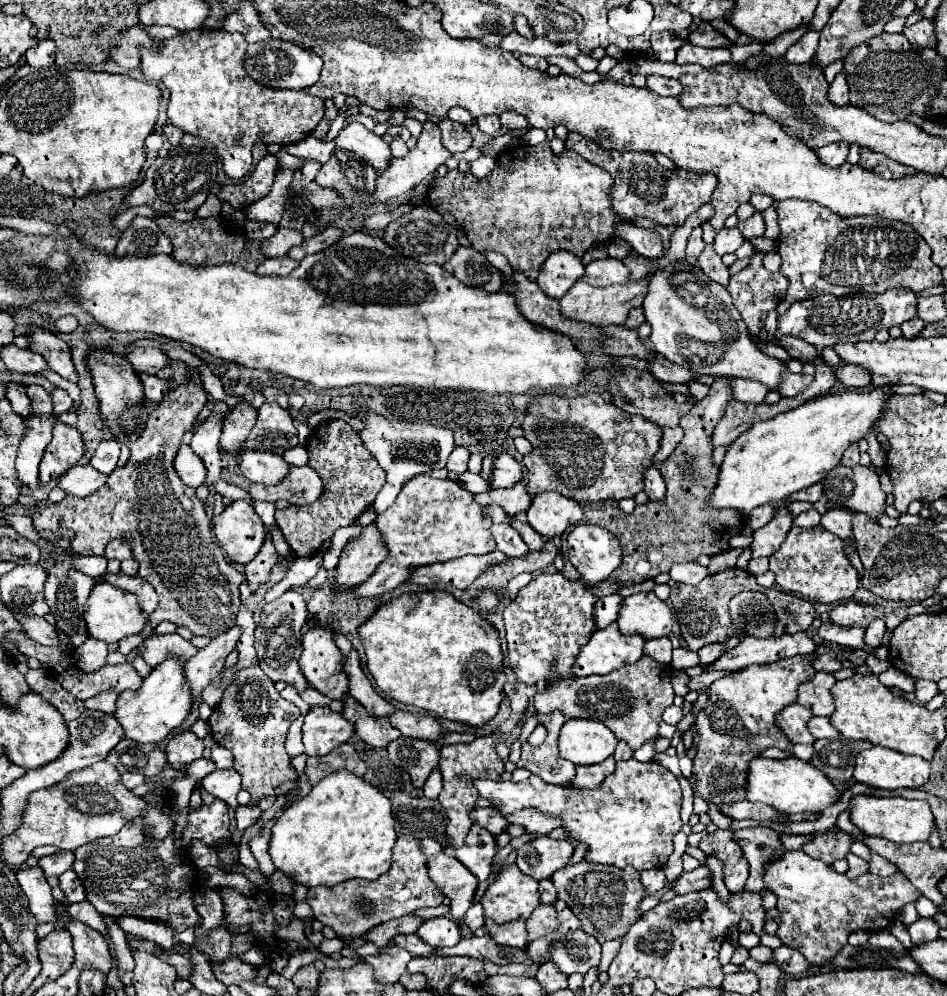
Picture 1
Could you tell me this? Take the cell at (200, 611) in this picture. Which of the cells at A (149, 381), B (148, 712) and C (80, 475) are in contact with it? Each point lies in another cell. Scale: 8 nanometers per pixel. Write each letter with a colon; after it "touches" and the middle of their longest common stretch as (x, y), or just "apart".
A: touches (153, 402)
B: apart
C: touches (92, 493)

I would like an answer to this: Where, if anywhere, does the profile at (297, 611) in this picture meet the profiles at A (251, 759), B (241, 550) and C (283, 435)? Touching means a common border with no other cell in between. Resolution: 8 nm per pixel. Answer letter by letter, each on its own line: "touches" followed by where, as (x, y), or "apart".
A: touches (266, 674)
B: apart
C: apart

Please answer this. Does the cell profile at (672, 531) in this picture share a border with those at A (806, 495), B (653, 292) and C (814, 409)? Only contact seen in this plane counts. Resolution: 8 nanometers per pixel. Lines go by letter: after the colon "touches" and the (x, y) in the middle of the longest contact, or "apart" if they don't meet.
A: apart
B: touches (724, 375)
C: touches (721, 508)

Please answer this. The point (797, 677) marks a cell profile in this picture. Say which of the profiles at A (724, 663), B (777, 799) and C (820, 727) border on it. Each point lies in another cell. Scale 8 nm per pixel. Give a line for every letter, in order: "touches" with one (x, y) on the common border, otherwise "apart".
A: touches (768, 663)
B: touches (747, 774)
C: apart

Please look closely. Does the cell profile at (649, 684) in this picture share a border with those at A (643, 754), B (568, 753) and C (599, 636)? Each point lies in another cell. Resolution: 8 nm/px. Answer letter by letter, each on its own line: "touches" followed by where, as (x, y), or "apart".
A: touches (643, 744)
B: touches (600, 722)
C: touches (610, 671)

